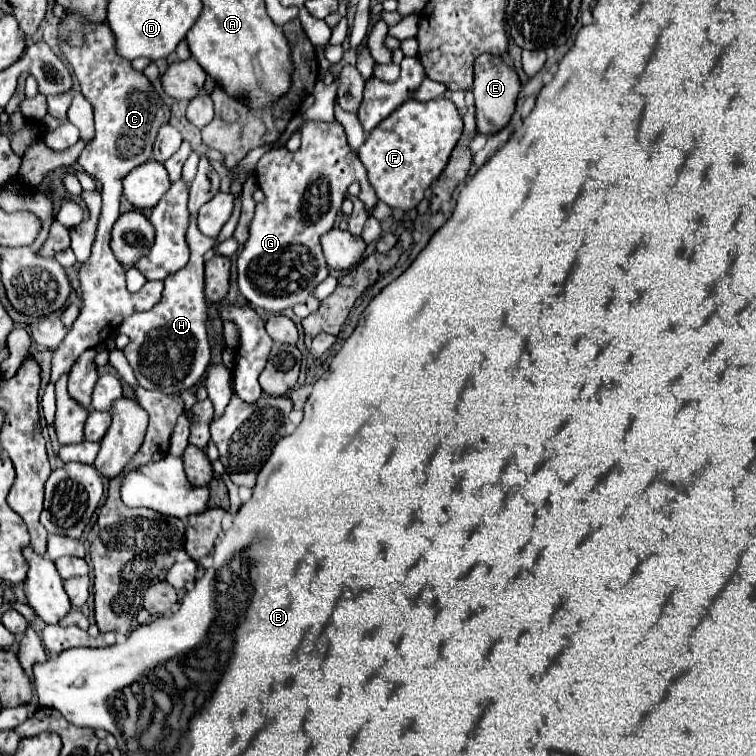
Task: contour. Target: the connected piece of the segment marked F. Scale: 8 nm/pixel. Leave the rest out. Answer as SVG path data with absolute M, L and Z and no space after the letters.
M444 97L426 103L410 99L394 109L358 149L358 157L366 167L368 181L376 191L376 197L404 213L418 207L426 189L446 167L448 157L462 135L462 127L462 115L456 105Z

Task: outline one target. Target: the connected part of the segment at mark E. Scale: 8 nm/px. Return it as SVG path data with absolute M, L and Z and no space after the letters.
M488 53L480 55L474 63L474 85L472 85L472 93L476 99L476 123L478 123L478 131L480 133L494 133L500 131L508 125L512 113L514 113L514 105L516 105L516 97L520 91L520 79L518 73L506 63L504 57L492 57Z

